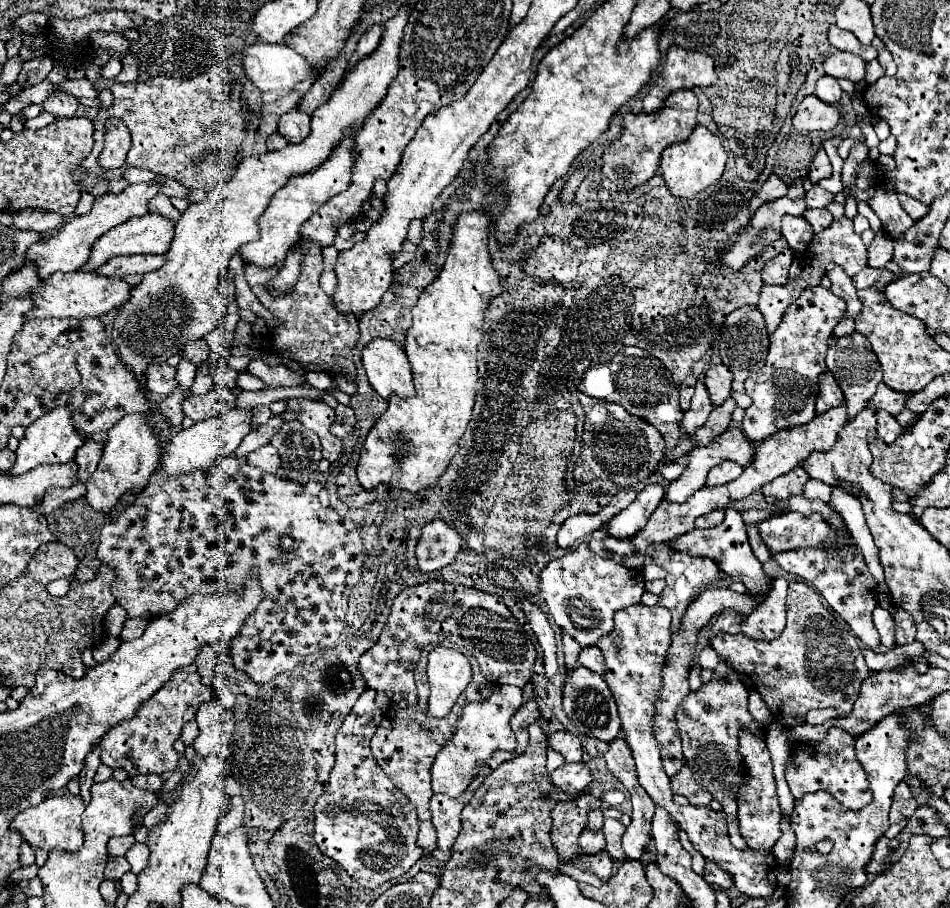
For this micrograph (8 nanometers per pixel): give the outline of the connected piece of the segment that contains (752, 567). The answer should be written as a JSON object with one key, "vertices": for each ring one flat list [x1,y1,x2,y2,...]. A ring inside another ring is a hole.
{"vertices":[[725,508,725,520,719,526,709,528,709,530,687,532,685,536,673,540,671,546,677,548,677,550,683,550,683,552,689,552,691,556,713,558,725,574,741,580,747,586,747,592,751,592,753,596,765,598,771,592,771,576,765,574,761,562,753,556,749,542,747,542,747,536,745,536,745,522,741,518,741,512,737,512,735,508]]}

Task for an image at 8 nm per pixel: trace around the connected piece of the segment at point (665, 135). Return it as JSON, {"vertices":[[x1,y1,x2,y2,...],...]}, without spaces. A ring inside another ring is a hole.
{"vertices":[[679,90,667,96,665,106,655,114,637,114,641,118,629,118,633,114,625,114,625,130,619,140,615,140,609,150,603,154,603,166,601,172,611,180,623,184,623,188,635,188,645,184,649,178,653,178,659,172,659,156,661,152,677,142,685,142,693,128,697,126,697,96,691,90],[625,148,625,156,623,150]]}

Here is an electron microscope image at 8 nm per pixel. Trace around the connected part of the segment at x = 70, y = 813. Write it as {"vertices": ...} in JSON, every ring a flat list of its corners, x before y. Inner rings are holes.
{"vertices":[[71,792,63,796,51,796,45,798,39,806,23,810,15,820,13,820,13,830,19,830,23,834,23,840,29,842,33,848,43,848,43,850,77,850,83,844,83,828,81,828,81,812,85,810,83,798,75,796]]}

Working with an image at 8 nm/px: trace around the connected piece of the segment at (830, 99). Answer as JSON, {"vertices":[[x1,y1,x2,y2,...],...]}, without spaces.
{"vertices":[[821,76,821,78,817,80,815,96,821,98,823,102,835,104,835,102,839,102,841,94,843,94,843,90,841,90,841,86,839,86,839,82,837,82,835,78,831,78,831,76]]}

